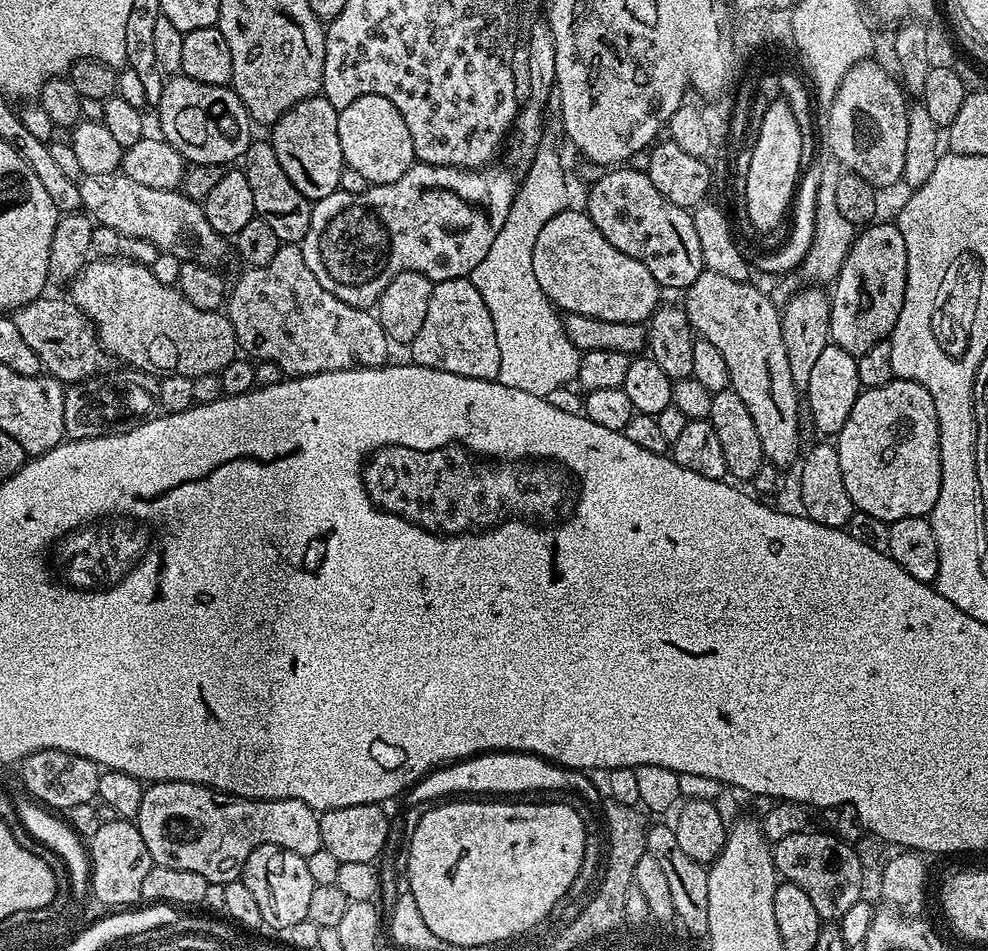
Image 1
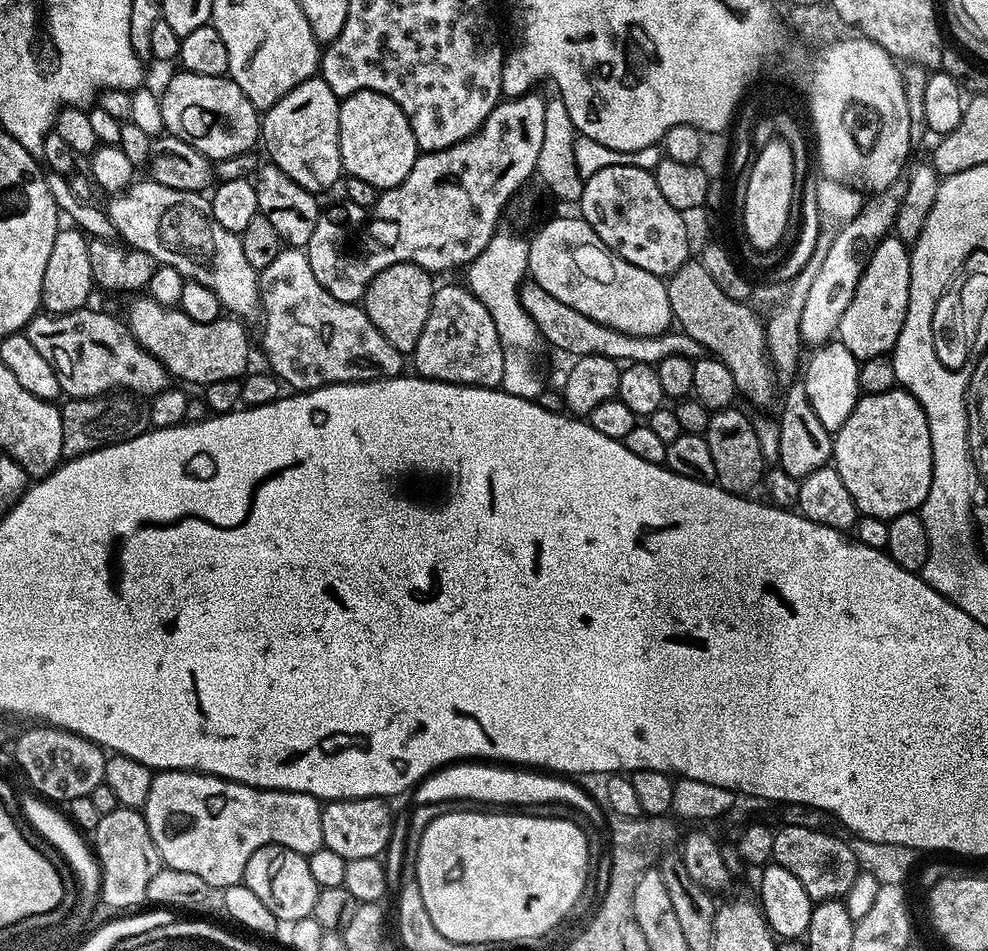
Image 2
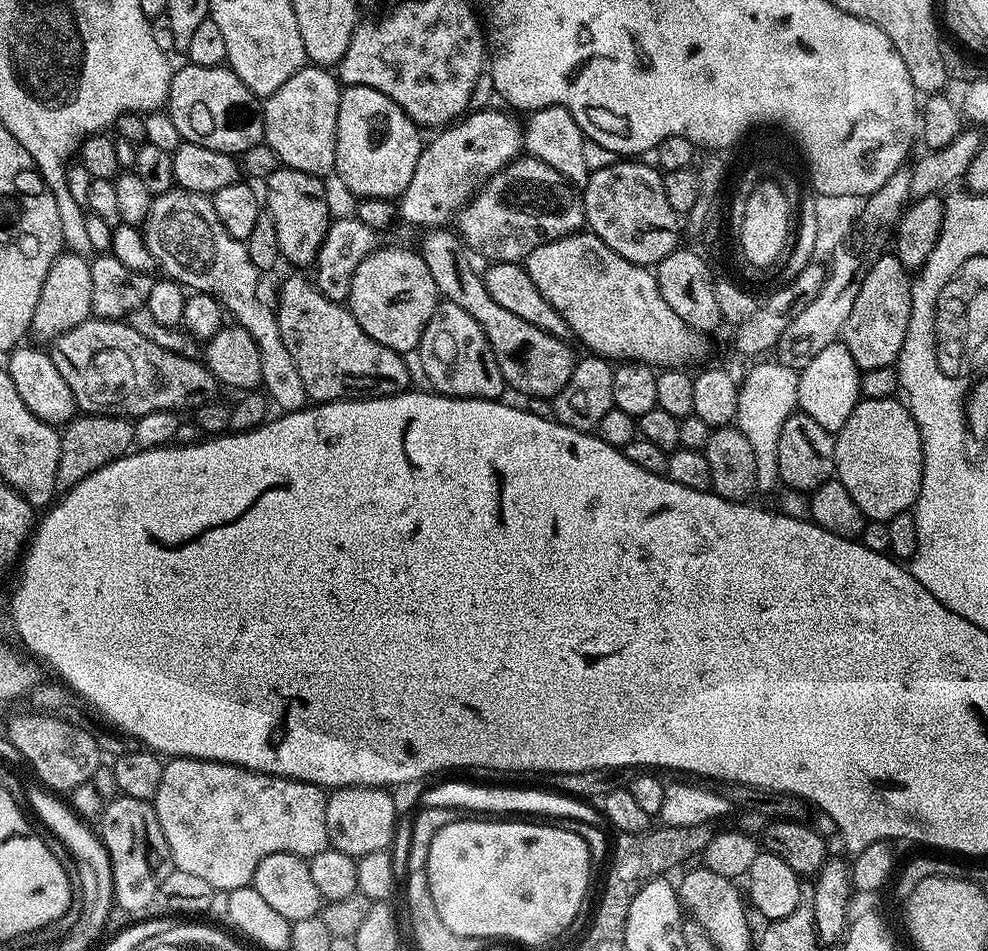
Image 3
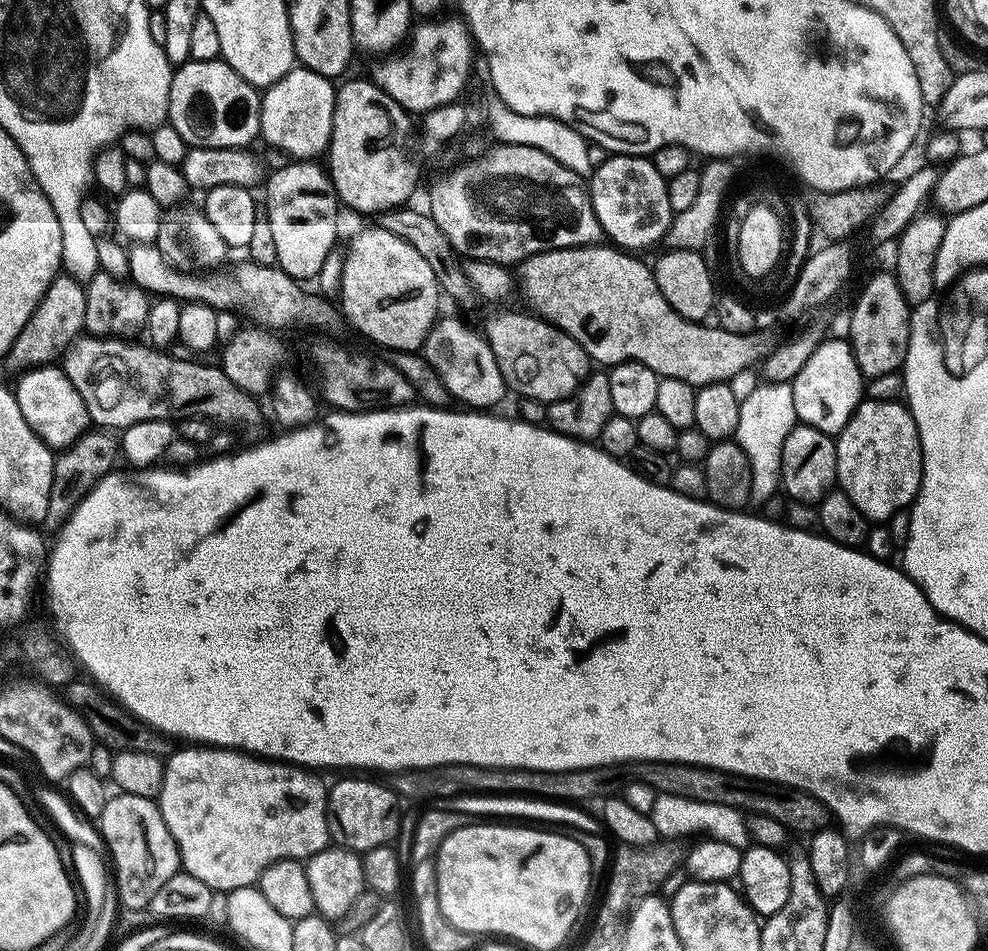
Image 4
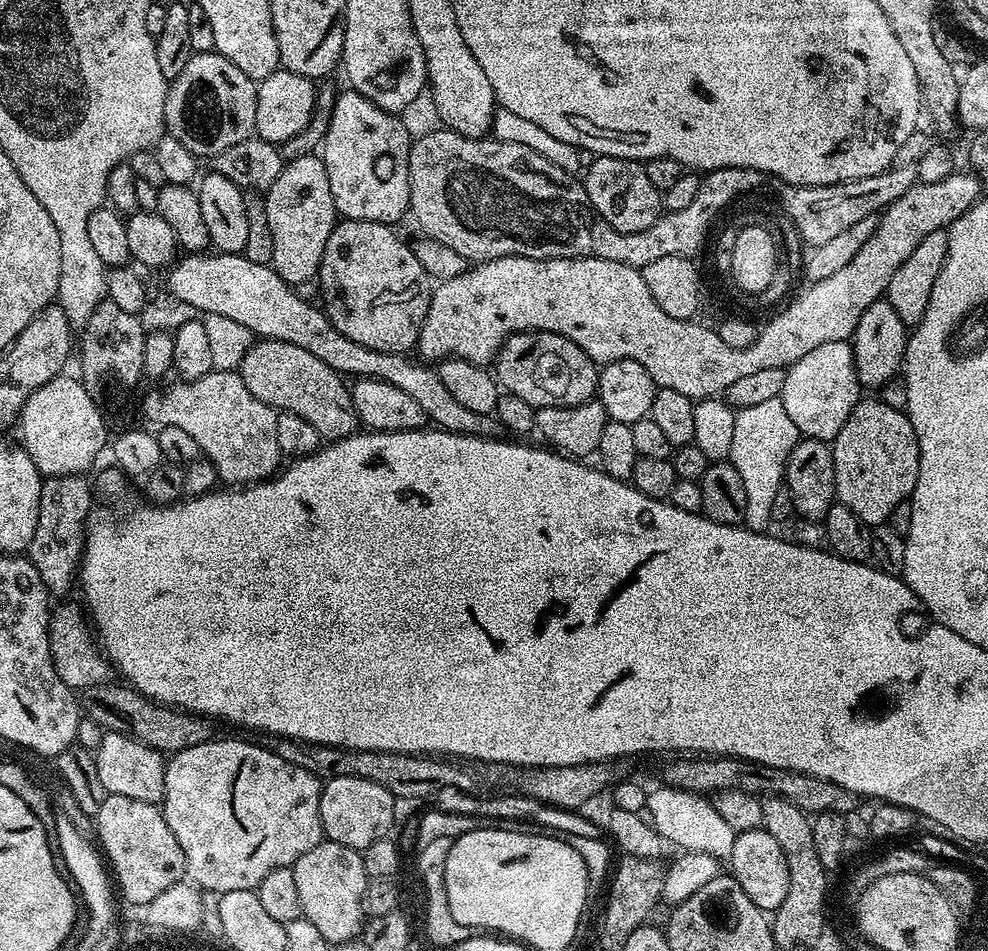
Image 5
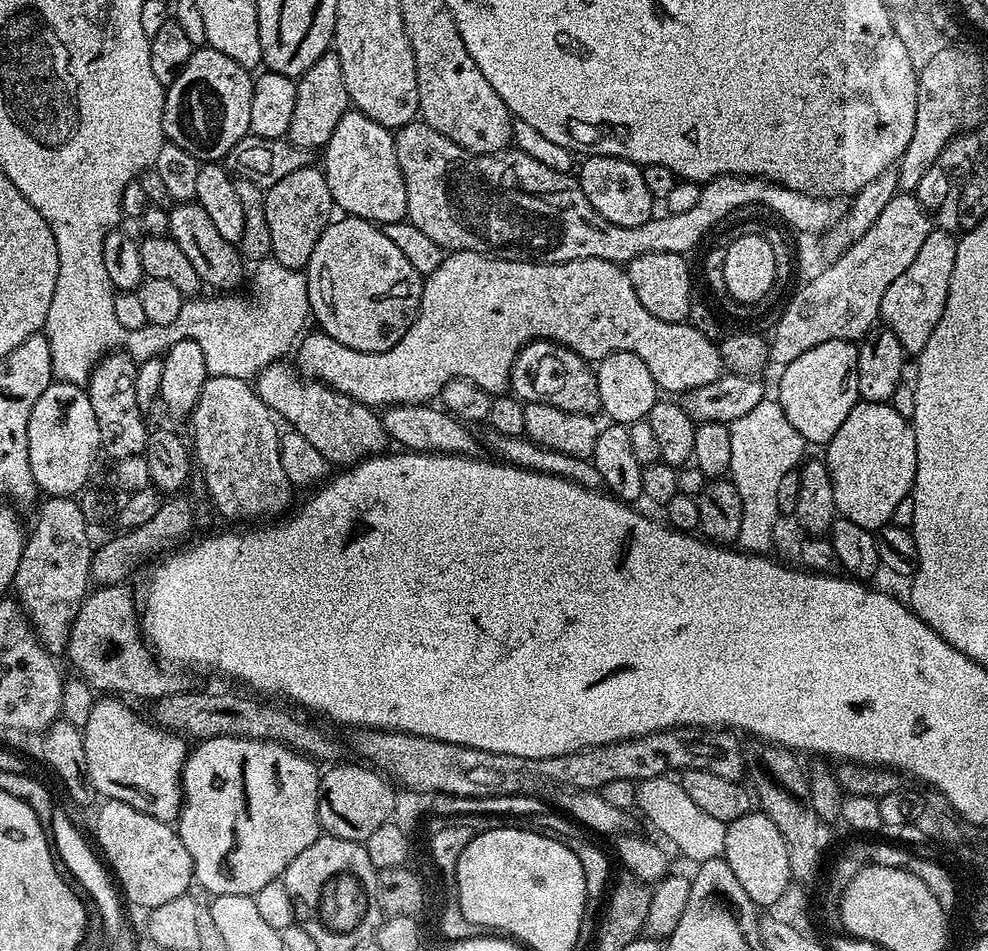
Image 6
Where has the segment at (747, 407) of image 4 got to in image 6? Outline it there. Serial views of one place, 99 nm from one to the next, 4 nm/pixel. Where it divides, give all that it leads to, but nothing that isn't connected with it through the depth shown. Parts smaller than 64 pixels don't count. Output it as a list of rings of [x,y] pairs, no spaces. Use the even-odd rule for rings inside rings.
[[[766,398],[758,402],[758,406],[750,410],[750,414],[745,414],[730,425],[728,433],[730,434],[730,479],[742,498],[742,521],[737,545],[741,551],[749,554],[764,554],[770,550],[768,548],[774,538],[776,520],[781,519],[778,510],[778,485],[782,482],[782,478],[786,478],[788,472],[797,471],[798,465],[805,459],[806,441],[802,438],[802,434],[798,434],[798,430],[794,430],[794,426],[790,426],[779,399],[776,398]]]

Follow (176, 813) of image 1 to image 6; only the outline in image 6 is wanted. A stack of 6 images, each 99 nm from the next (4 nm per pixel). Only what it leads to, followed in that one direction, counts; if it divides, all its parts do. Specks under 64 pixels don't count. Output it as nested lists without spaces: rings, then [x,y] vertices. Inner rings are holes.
[[[227,736],[226,738],[210,738],[199,741],[189,751],[188,759],[184,762],[184,803],[178,817],[178,831],[186,850],[190,850],[195,883],[201,884],[208,891],[209,897],[222,894],[242,894],[255,897],[256,892],[262,890],[262,886],[266,886],[266,882],[281,879],[286,866],[290,866],[290,862],[294,862],[294,858],[298,858],[298,854],[302,854],[302,850],[306,850],[306,846],[313,844],[322,834],[320,815],[318,814],[321,775],[321,769],[308,757],[273,740],[247,740],[246,738]]]

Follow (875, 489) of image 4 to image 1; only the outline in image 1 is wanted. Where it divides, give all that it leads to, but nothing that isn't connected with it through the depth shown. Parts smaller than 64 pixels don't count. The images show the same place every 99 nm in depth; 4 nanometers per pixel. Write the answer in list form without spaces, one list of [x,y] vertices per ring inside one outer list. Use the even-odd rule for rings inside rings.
[[[893,378],[886,386],[863,389],[834,443],[842,466],[842,482],[846,482],[846,494],[850,494],[855,511],[889,522],[931,513],[942,482],[940,423],[931,394],[918,381]]]

